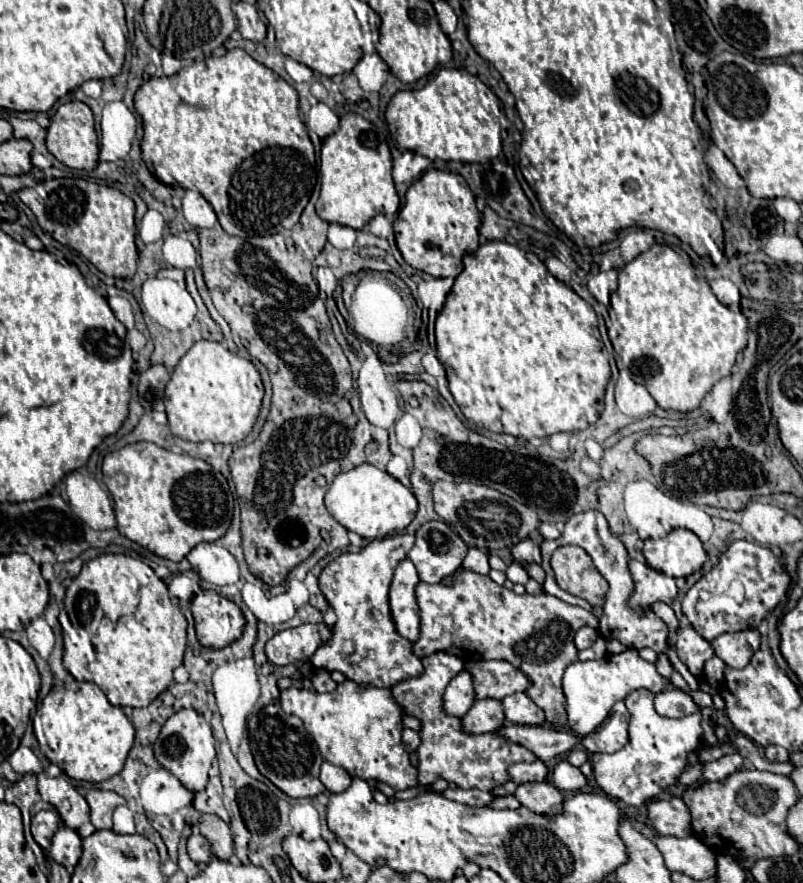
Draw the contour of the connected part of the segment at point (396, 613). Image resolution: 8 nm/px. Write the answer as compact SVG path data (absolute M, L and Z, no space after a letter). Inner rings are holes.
M404 558L396 566L390 584L390 612L396 624L396 632L410 642L416 642L420 634L420 614L414 594L418 582L420 578L414 564L408 558Z

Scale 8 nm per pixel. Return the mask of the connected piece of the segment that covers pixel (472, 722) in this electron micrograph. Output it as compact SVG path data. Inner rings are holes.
M482 698L482 702L474 702L470 712L462 718L462 730L470 734L496 732L506 722L502 702L496 698Z

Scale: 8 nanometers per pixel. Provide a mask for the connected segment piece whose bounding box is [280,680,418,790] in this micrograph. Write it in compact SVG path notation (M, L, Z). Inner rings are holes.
M344 680L328 694L286 688L282 690L280 700L284 712L302 718L326 762L344 768L350 776L386 782L394 790L418 788L418 770L410 764L408 752L402 748L400 740L404 712L394 702L390 690Z

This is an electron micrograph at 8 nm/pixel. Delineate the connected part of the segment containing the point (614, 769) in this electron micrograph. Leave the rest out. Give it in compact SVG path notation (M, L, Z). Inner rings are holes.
M644 688L628 694L624 704L632 714L628 744L614 754L594 754L592 768L598 786L610 798L620 800L628 806L642 806L680 778L686 756L700 746L702 718L700 714L690 714L684 718L658 716L652 706L652 692Z

